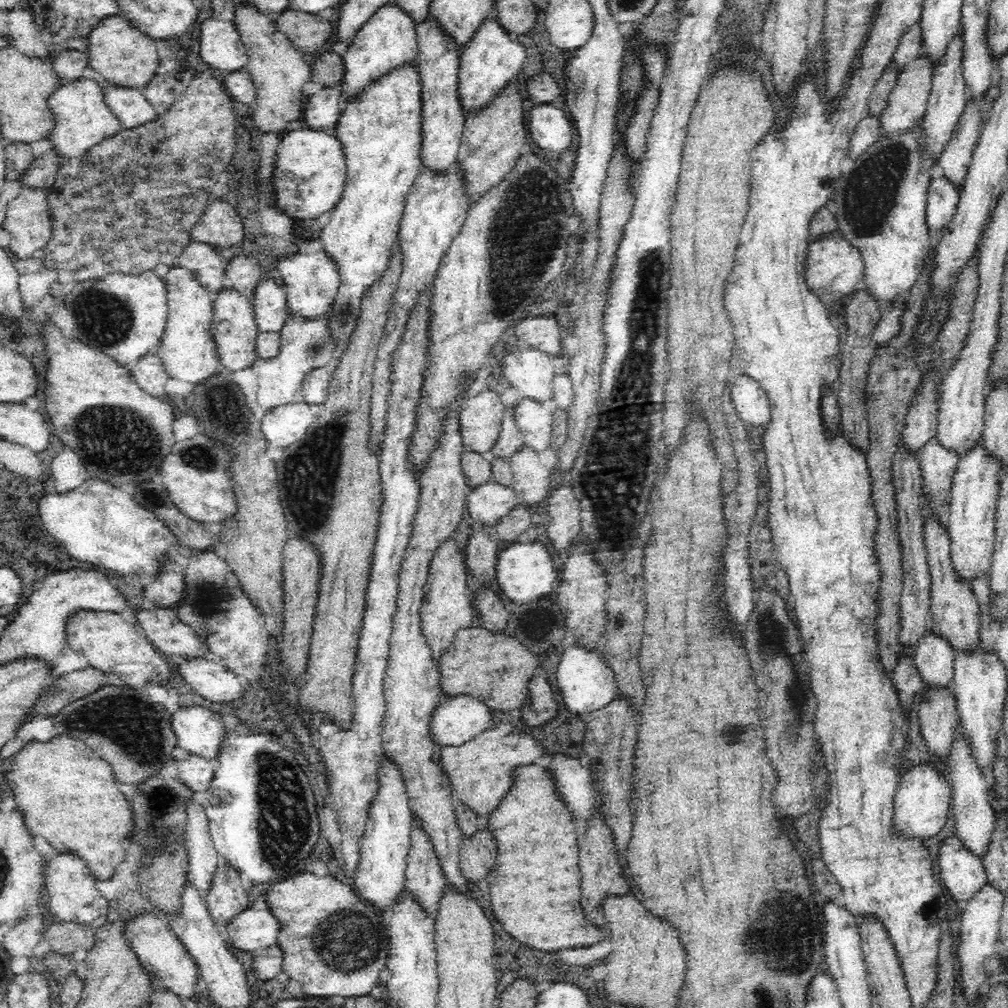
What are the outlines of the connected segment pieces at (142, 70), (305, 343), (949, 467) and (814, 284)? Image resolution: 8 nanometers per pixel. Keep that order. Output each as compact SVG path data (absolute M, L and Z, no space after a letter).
M118 14L101 20L89 34L87 48L89 65L102 76L106 84L117 87L145 89L154 76L160 74L158 69L158 51L156 42L142 31L134 28L124 17Z
M322 313L316 317L290 315L281 331L280 354L267 361L257 358L252 364L251 368L259 381L257 402L265 412L279 405L301 400L301 386L306 374L317 368L332 368L335 365L338 359L338 355L335 355L337 342L330 331L330 313Z
M932 436L922 446L921 475L923 476L923 491L928 492L936 505L937 516L946 521L949 514L949 498L953 485L953 476L962 458L957 448L949 448Z
M825 208L816 212L813 222L810 223L811 237L808 268L806 268L806 283L810 286L810 291L818 294L822 302L826 303L826 308L830 310L830 320L838 320L834 314L831 314L835 312L833 302L851 292L856 292L866 270L860 250L850 244L850 241L842 237L837 230L835 213Z

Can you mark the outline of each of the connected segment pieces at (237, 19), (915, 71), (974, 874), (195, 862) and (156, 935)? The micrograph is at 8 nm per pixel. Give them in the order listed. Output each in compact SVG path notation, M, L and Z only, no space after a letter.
M253 5L235 7L233 23L237 25L241 42L249 56L244 68L255 84L257 97L254 106L254 122L262 134L278 135L282 138L292 130L292 124L302 121L304 100L302 86L309 80L311 69L305 56L284 36L267 15Z
M923 53L906 64L901 74L898 75L896 86L890 93L888 106L880 114L882 135L906 132L912 124L916 124L920 118L923 118L927 111L936 64L932 56Z
M955 832L944 840L938 860L942 882L956 902L966 903L988 882L983 857L970 852Z
M192 796L186 800L187 849L189 850L188 880L194 890L206 902L217 871L220 856L210 836L209 821L204 806L198 804Z
M154 913L137 916L128 924L128 937L139 960L148 972L153 973L159 986L184 998L194 998L200 994L203 983L197 961L178 940L164 917Z

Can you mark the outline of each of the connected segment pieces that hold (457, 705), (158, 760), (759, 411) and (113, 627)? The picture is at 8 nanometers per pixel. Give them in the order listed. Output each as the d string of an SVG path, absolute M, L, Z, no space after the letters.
M459 693L447 696L430 721L438 746L462 745L493 726L493 710L481 697Z
M106 684L63 706L53 716L58 735L46 744L30 742L15 754L4 769L5 781L12 787L18 808L26 808L26 826L30 832L34 836L44 836L58 852L78 856L100 880L112 878L116 867L120 867L126 858L134 826L130 802L120 792L116 780L124 784L144 783L144 780L160 774L162 768L174 762L172 751L178 742L171 716L151 696L129 685L117 687Z
M746 374L738 376L730 386L731 403L740 420L746 425L766 426L771 407L767 392L760 383Z
M76 611L65 626L65 639L74 652L87 658L90 667L105 673L120 674L122 677L122 672L118 672L120 664L150 664L156 670L162 668L162 672L154 672L148 678L148 682L142 686L148 686L152 683L165 686L166 680L172 678L170 664L164 660L163 654L158 652L146 638L140 625L137 622L130 624L130 622L124 621L118 612Z

